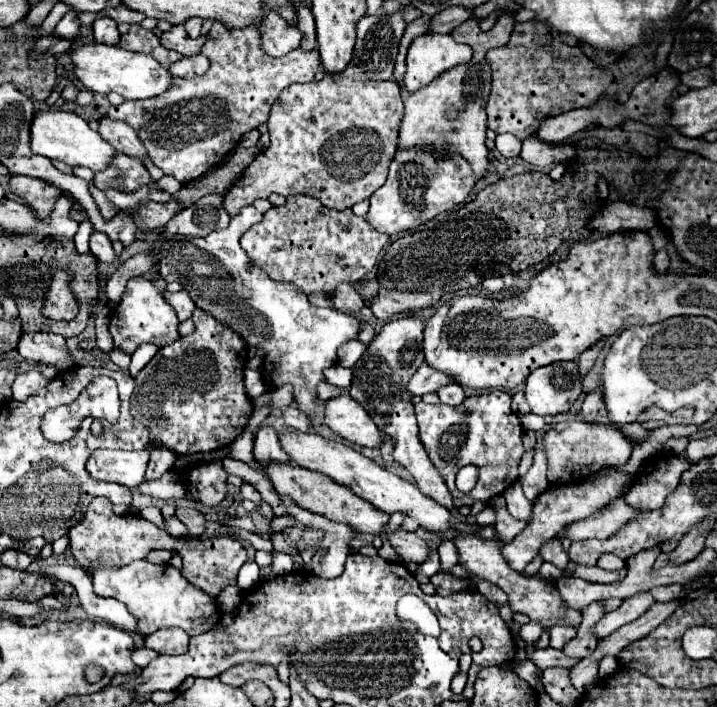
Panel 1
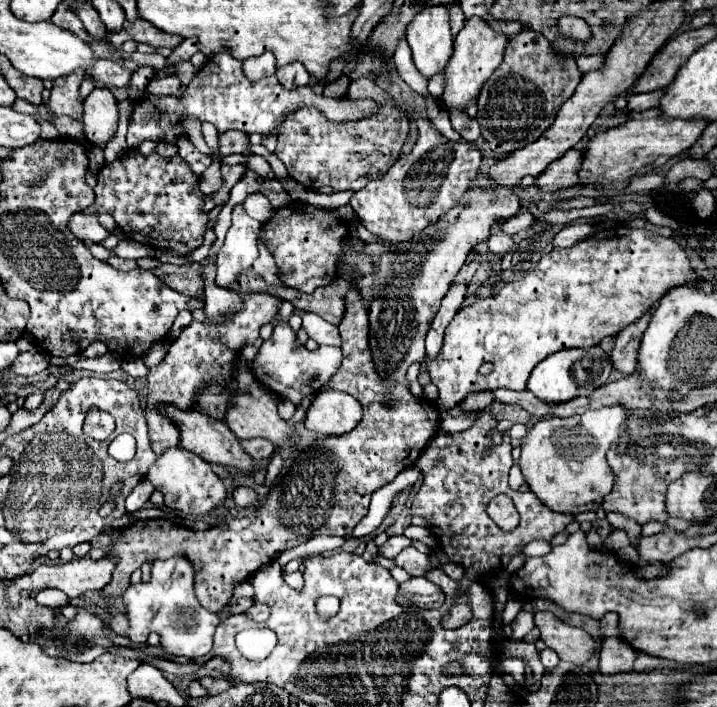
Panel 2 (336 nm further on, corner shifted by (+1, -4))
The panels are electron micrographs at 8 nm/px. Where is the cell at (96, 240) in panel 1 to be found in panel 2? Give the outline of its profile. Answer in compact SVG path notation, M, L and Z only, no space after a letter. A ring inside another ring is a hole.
M77 212L69 220L69 228L83 242L103 242L109 236L109 232L97 222L95 216L87 216L83 212Z

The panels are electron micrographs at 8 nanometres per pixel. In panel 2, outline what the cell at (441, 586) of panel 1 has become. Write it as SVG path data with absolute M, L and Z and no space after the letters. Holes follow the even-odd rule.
M413 578L399 586L399 604L419 608L439 608L445 602L443 590L427 578Z

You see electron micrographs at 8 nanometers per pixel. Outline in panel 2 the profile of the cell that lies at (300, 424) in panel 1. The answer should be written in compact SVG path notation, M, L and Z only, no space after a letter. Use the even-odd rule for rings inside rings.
M443 412L441 414L441 420L439 420L439 432L441 434L453 434L453 432L459 432L463 428L469 428L471 426L471 420L475 420L477 414L459 414L459 416L449 416L449 412Z

